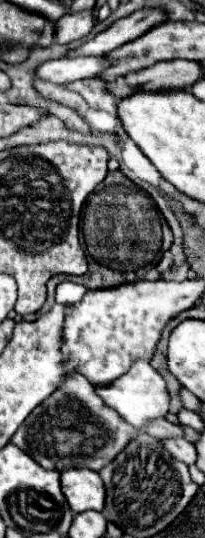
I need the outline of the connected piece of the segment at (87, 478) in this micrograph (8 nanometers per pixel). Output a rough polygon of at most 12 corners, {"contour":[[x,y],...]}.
{"contour":[[71,468],[61,490],[75,514],[101,510],[99,472]]}

